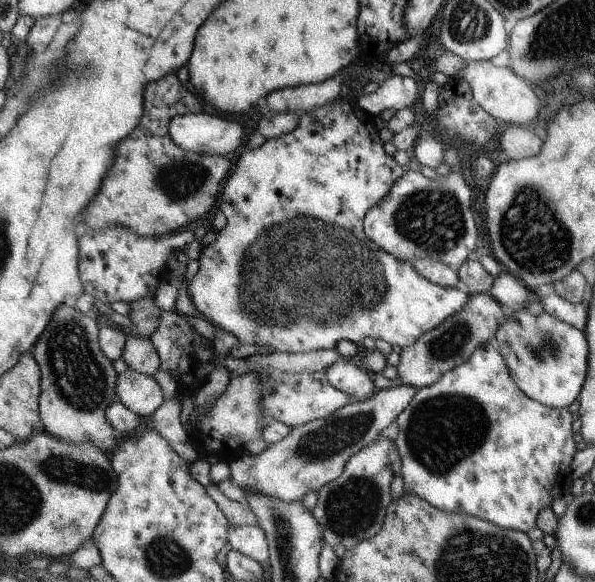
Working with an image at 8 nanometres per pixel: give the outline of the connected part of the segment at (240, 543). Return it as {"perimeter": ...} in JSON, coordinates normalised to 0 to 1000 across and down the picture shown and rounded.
{"perimeter":[[[405,904],[387,909],[387,935],[395,947],[447,973],[454,960],[444,912],[435,904]]]}

